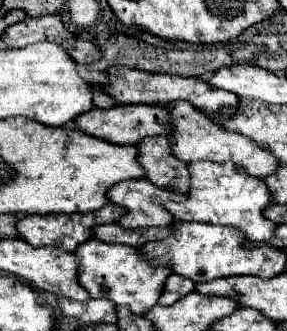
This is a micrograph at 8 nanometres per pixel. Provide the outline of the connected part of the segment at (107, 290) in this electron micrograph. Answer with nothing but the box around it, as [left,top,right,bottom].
[75,239,171,315]

